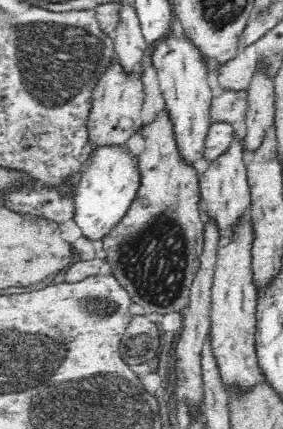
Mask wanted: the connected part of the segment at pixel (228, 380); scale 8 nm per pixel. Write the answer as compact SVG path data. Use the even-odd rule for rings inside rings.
M247 216L236 227L234 241L226 244L226 247L220 247L211 291L208 342L222 386L228 394L228 405L232 400L245 398L258 385L266 383L255 350L258 301L252 284L252 268L250 268L253 241L251 231L250 218Z

